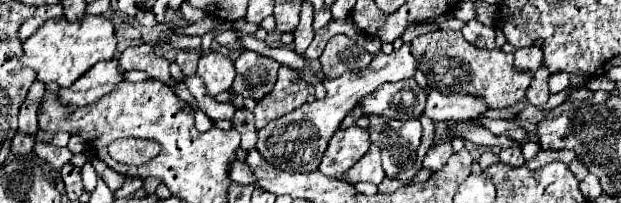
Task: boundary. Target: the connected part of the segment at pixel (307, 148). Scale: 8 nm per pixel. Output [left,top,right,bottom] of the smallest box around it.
[257,44,417,172]

